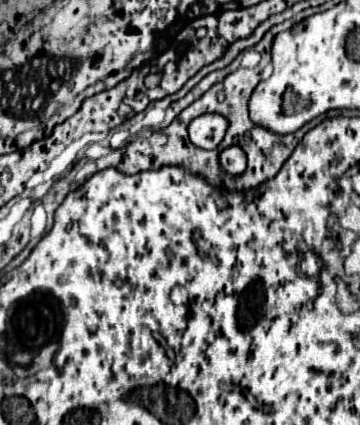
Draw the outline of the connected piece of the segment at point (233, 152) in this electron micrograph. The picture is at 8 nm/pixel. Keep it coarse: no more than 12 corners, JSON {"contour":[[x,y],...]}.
{"contour":[[223,148],[219,154],[221,170],[231,176],[241,176],[247,166],[237,164],[237,148]]}

